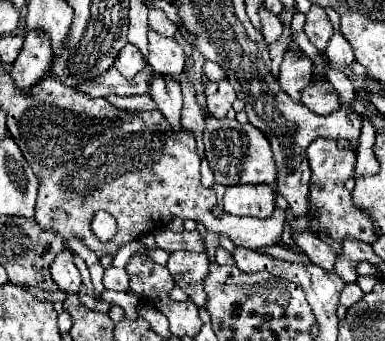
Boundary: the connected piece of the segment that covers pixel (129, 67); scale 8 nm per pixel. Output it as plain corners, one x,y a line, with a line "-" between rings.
130,43
120,51
120,55
116,57
114,67
126,77
132,79
136,73
140,73
146,67
146,59
140,55
140,51
136,51
136,47
132,47

